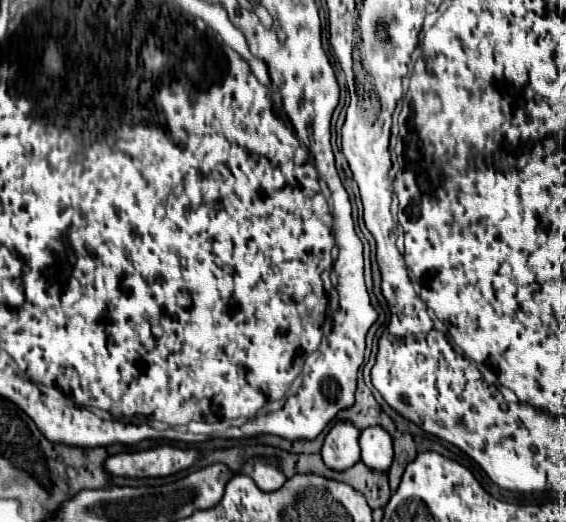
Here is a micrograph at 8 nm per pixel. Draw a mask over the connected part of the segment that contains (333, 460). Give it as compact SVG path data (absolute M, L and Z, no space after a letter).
M346 420L336 422L322 446L322 458L326 466L338 472L354 466L360 460L358 438L360 430L356 426L350 426L350 422Z

